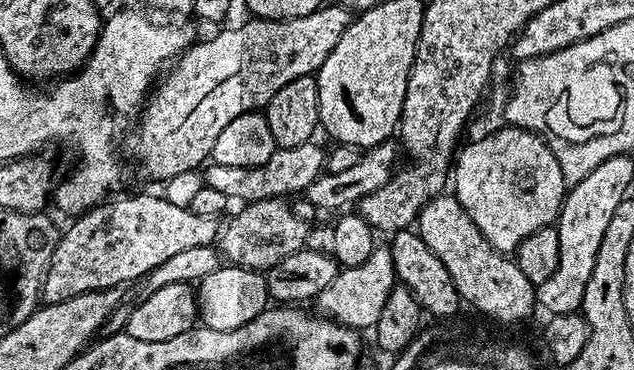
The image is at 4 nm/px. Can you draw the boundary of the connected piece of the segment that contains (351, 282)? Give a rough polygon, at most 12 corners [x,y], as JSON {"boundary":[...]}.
{"boundary":[[392,249],[340,268],[315,307],[372,330],[397,286]]}

